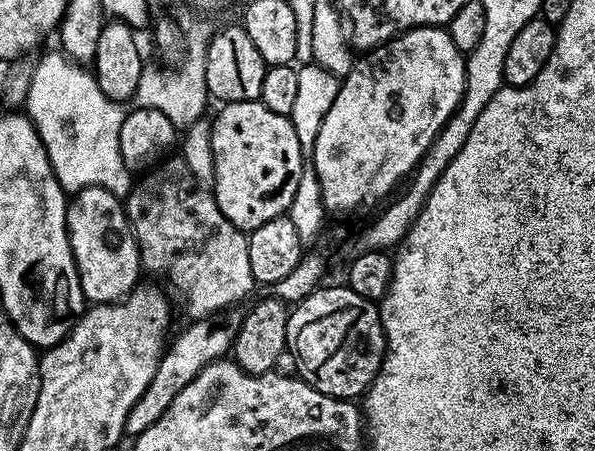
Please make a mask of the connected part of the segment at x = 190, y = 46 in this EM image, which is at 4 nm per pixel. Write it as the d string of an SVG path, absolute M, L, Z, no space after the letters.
M193 21L183 33L183 45L186 53L176 72L159 71L146 66L141 75L131 103L135 109L153 108L169 117L177 127L186 127L200 120L206 113L210 93L205 83L205 59L208 53L208 43L215 34L215 27L205 21Z

